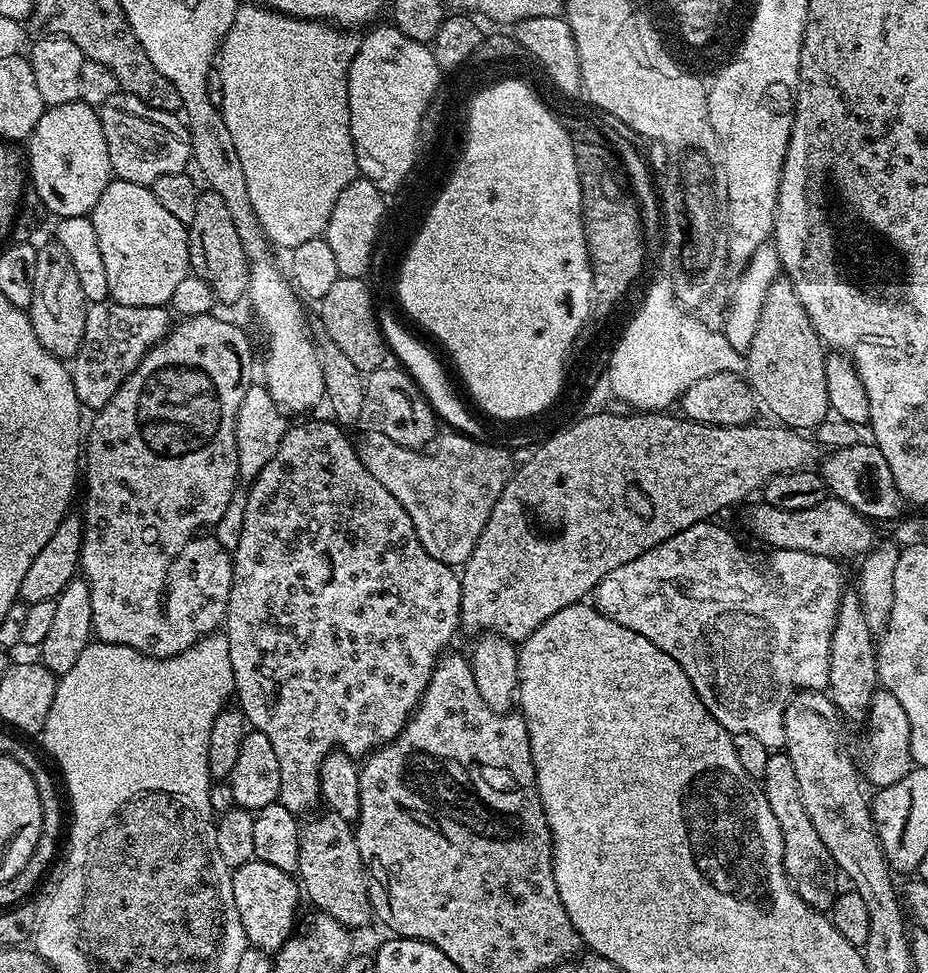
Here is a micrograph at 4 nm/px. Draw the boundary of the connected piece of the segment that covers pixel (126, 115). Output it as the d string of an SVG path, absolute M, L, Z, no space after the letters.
M123 90L106 98L98 111L115 179L150 186L166 174L178 174L189 167L192 139L187 123L177 113L164 112Z

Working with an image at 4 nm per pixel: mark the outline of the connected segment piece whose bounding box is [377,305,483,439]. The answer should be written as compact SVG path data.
M381 305L377 309L377 320L391 355L394 358L396 356L397 360L395 361L405 372L410 374L412 380L422 390L437 417L452 427L449 429L455 433L470 436L473 439L481 439L483 437L481 424L472 416L461 398L454 392L448 374L439 358L400 322L390 307Z

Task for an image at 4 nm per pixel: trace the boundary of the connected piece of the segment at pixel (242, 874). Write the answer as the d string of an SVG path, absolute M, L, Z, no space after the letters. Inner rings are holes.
M253 858L232 872L232 889L234 906L238 906L242 930L249 945L261 952L275 953L294 932L292 919L302 901L302 888L297 877L291 872L278 870L278 866Z

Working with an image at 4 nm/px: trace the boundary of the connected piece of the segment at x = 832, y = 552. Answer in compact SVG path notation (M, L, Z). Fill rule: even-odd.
M829 498L818 502L818 506L810 506L806 510L778 510L774 506L763 502L757 502L748 512L748 528L764 544L769 544L769 549L775 550L806 550L810 554L822 554L833 558L840 556L863 557L865 552L869 552L874 543L872 537L873 525L868 517L858 514L841 500Z

